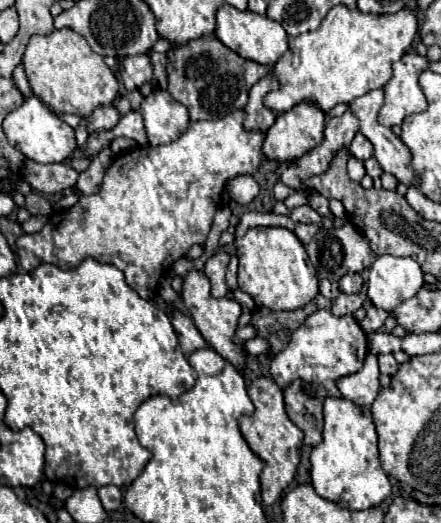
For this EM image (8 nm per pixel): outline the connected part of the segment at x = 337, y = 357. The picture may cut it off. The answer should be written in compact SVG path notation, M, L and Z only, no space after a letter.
M316 311L292 333L288 347L272 359L270 373L282 389L286 389L292 381L302 379L306 381L304 389L316 397L340 395L336 381L360 371L366 355L368 339L356 321L344 321L342 317L334 317L330 311Z

